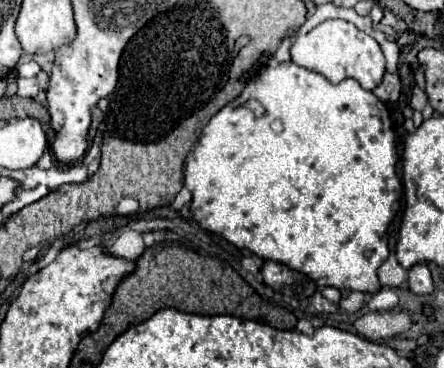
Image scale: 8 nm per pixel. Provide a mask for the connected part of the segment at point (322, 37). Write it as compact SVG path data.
M332 19L328 23L320 23L306 35L298 35L292 49L292 61L304 69L316 71L324 75L330 83L340 83L346 77L356 79L366 91L374 91L382 83L382 75L386 73L386 59L380 51L380 45L356 25L344 19Z

